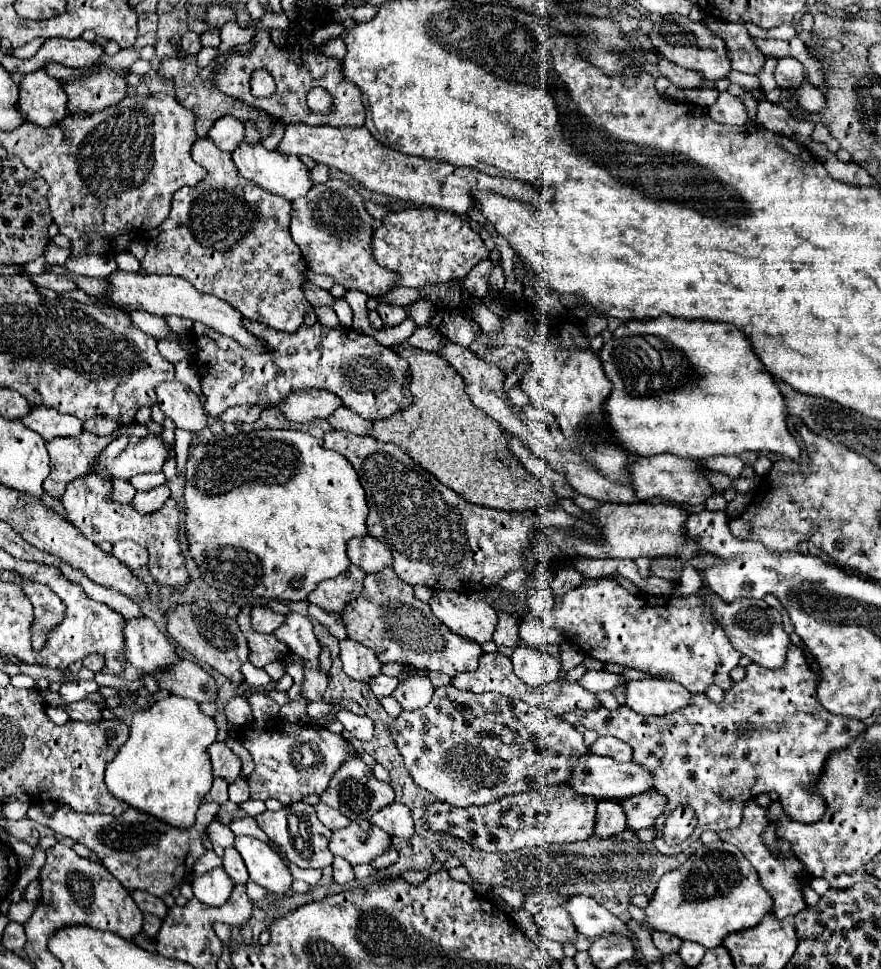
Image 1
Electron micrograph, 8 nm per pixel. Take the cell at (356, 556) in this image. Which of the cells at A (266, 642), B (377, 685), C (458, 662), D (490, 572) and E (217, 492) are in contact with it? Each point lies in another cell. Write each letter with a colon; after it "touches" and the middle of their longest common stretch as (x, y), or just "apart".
A: apart
B: apart
C: touches (378, 571)
D: touches (384, 545)
E: touches (349, 541)

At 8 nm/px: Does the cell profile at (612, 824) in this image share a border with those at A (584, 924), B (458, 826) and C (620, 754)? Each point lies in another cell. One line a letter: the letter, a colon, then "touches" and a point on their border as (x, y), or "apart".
A: apart
B: touches (595, 817)
C: apart

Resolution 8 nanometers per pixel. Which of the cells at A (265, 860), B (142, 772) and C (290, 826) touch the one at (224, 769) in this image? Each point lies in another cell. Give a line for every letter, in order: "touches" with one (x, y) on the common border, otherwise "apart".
A: apart
B: touches (210, 758)
C: apart

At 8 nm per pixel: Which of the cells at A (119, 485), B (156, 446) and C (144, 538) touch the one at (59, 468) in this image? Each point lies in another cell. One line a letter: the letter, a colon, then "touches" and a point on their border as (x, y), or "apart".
A: apart
B: touches (114, 439)
C: touches (72, 480)

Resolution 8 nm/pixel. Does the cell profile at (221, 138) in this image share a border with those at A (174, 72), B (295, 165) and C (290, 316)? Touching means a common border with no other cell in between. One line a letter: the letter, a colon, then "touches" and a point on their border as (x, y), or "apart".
A: touches (221, 117)
B: touches (238, 145)
C: touches (218, 146)

